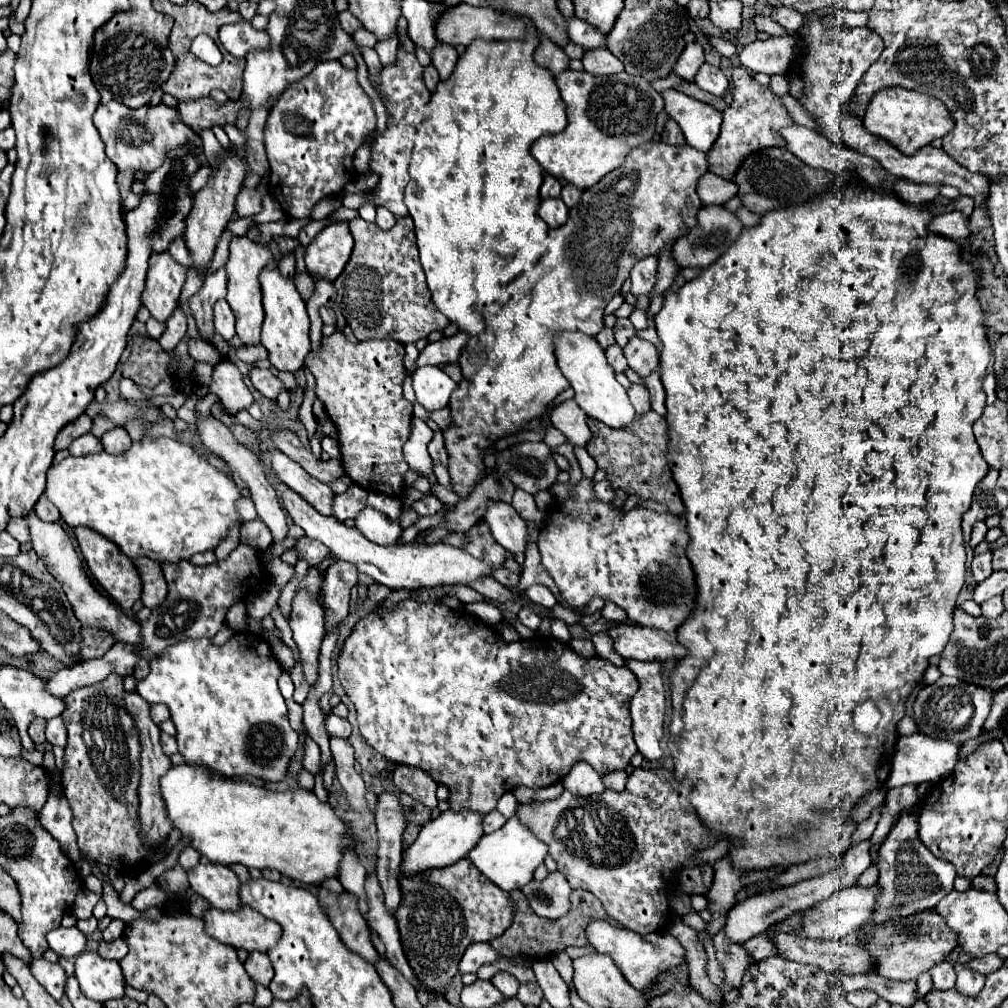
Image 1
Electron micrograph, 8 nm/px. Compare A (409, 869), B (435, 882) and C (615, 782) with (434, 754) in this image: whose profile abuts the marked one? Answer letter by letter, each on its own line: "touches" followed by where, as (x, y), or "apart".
A: touches (467, 809)
B: apart
C: touches (612, 770)

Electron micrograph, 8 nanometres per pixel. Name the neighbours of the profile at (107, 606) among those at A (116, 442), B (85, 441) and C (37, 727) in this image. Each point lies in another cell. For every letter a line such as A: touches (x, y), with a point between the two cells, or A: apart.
A: apart
B: apart
C: apart

